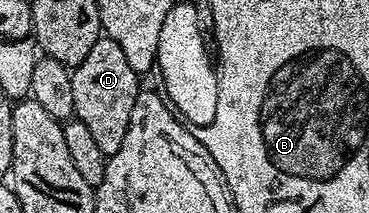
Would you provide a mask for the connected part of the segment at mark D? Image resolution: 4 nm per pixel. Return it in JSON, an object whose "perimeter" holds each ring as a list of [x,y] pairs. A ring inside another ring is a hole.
{"perimeter":[[[100,37],[91,44],[91,52],[78,66],[72,67],[71,93],[75,100],[73,109],[76,121],[87,124],[91,137],[98,148],[107,156],[119,152],[123,148],[123,136],[127,136],[127,128],[131,124],[131,108],[135,108],[135,100],[139,91],[139,75],[127,56],[115,40]]]}

